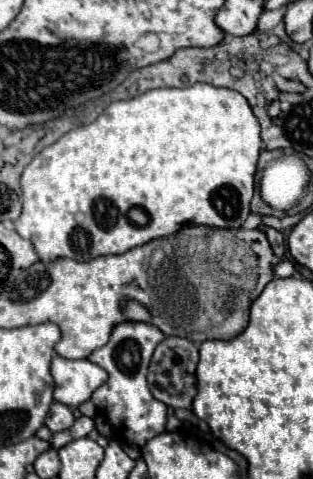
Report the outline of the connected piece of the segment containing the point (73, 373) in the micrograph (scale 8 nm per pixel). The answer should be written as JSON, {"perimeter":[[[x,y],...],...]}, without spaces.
{"perimeter":[[[58,354],[52,358],[50,372],[56,382],[54,400],[70,408],[90,400],[92,392],[108,378],[106,370],[92,364],[90,360],[66,360]]]}

